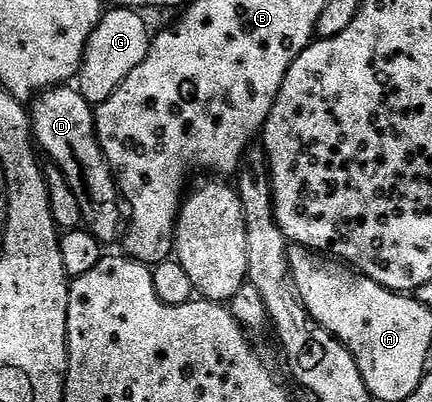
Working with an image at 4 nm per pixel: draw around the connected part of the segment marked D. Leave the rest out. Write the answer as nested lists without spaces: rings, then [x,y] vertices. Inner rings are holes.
[[[61,86],[58,88],[50,88],[40,93],[35,100],[31,101],[30,104],[30,119],[32,122],[32,135],[34,137],[35,143],[38,145],[39,151],[44,152],[46,155],[52,159],[51,163],[60,171],[60,173],[66,178],[66,182],[70,186],[70,190],[74,190],[74,198],[78,198],[78,206],[82,206],[82,224],[87,231],[90,231],[94,234],[94,238],[98,238],[102,242],[108,242],[121,235],[122,224],[120,228],[120,204],[122,208],[122,197],[120,195],[119,189],[116,186],[115,177],[112,175],[111,169],[108,166],[108,163],[104,160],[104,155],[100,149],[100,143],[96,138],[96,121],[94,117],[94,108],[93,105],[86,102],[86,98],[81,92],[79,92],[75,87],[72,86]]]

